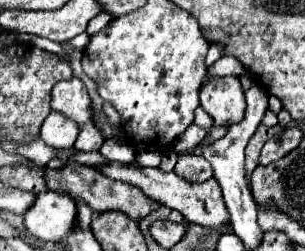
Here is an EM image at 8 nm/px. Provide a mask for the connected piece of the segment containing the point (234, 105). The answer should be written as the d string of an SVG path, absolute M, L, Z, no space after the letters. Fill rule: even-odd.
M225 76L207 82L201 88L201 106L213 118L215 126L231 126L245 116L245 94L239 78Z

